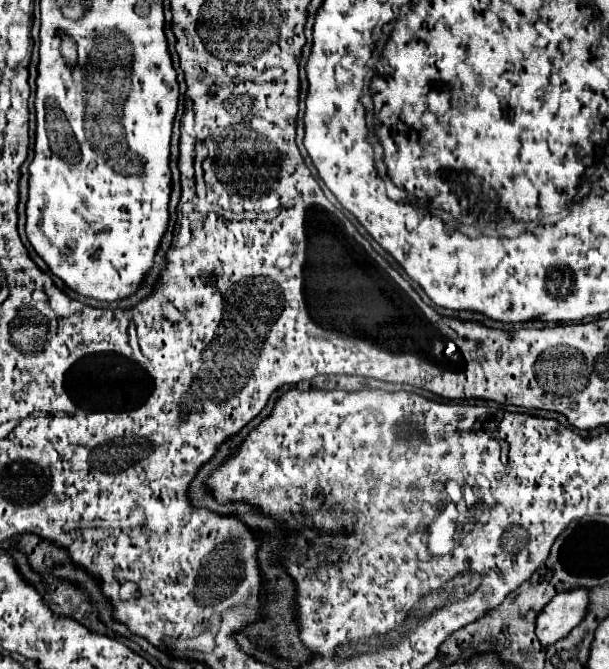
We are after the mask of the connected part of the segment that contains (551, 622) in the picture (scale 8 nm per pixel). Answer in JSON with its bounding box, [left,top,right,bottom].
[535,589,589,645]

